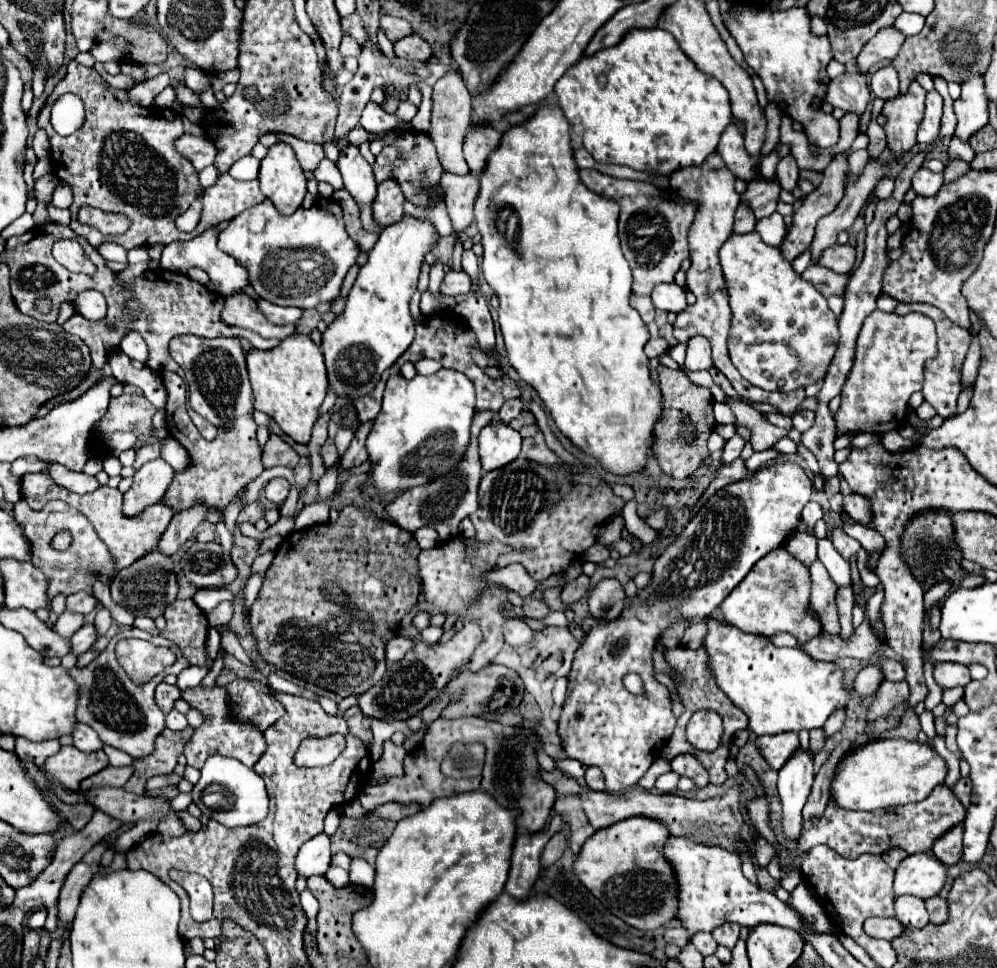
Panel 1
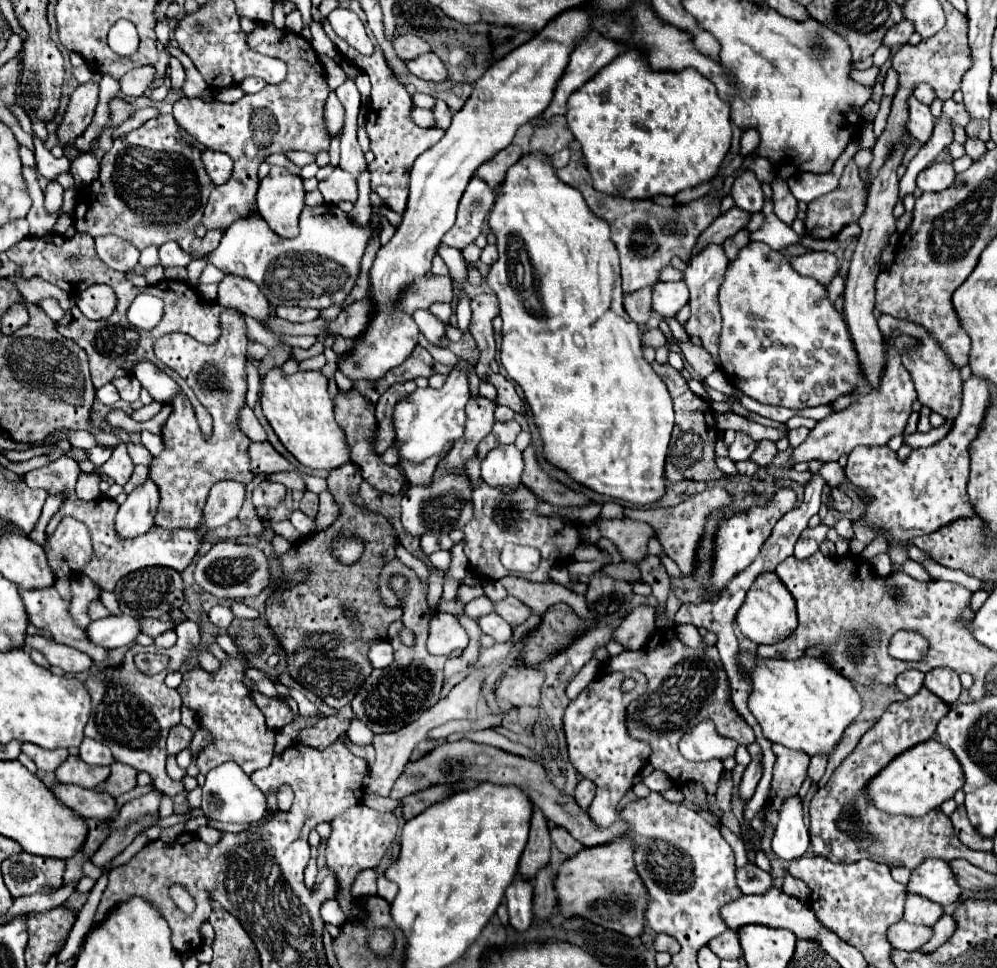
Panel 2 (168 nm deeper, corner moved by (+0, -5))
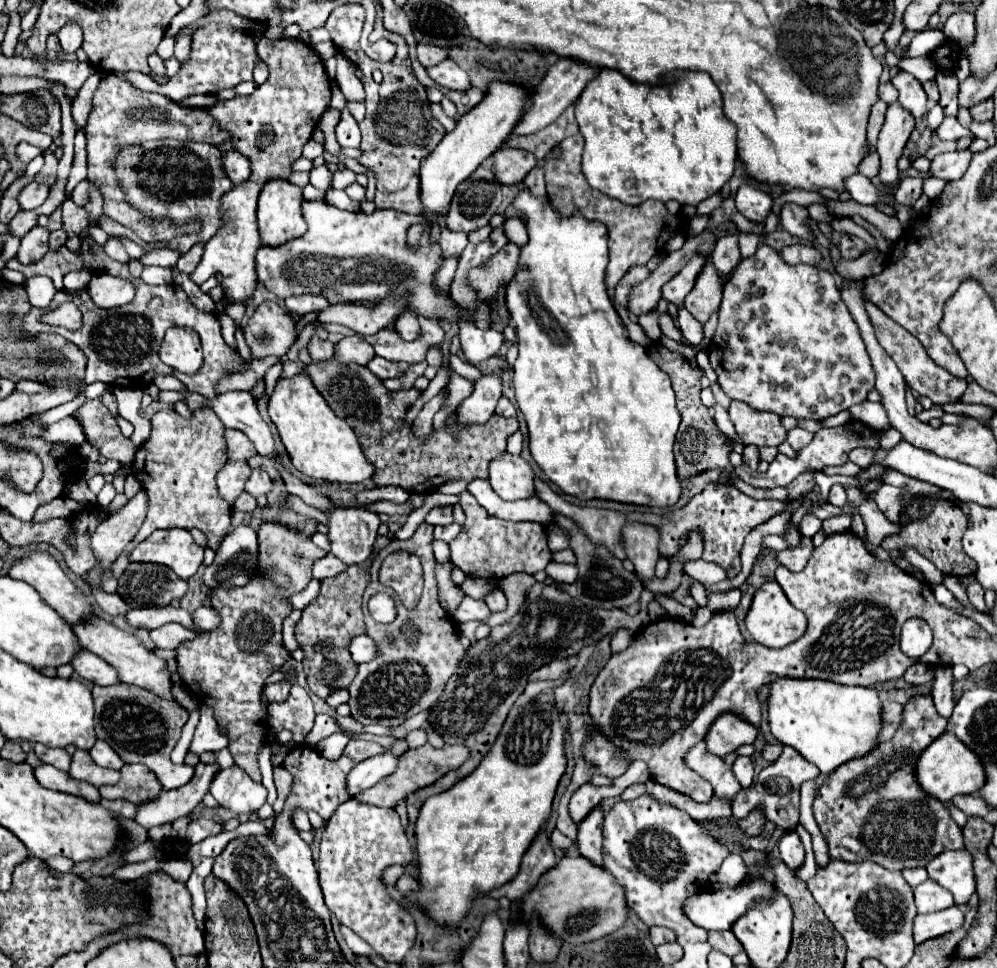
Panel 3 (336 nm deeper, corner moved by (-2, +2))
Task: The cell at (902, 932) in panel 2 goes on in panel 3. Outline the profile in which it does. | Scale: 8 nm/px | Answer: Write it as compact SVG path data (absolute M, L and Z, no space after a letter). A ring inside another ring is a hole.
M956 906L932 914L918 914L914 920L914 940L916 944L920 944L930 938L954 932L956 928L962 926L964 926L964 914Z

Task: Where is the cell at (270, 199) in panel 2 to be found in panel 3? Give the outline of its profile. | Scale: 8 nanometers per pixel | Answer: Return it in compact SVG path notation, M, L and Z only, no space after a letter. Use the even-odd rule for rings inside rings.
M270 180L258 200L258 232L262 246L276 248L306 232L300 212L302 188L288 180Z

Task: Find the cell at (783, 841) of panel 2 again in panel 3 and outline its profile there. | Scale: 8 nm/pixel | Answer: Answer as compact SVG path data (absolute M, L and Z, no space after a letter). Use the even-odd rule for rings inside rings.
M786 832L780 840L780 858L794 874L804 866L804 846L796 832Z

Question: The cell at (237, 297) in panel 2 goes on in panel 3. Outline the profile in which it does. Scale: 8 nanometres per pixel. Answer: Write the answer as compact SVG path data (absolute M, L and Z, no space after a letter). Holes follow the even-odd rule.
M260 304L256 308L256 322L244 328L244 338L252 360L266 356L282 358L298 338L296 318L278 304Z

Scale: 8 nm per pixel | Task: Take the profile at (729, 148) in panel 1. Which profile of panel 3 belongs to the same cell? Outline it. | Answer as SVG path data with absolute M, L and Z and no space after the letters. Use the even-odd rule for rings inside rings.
M742 184L736 194L736 208L742 216L746 216L754 224L764 224L766 216L770 214L772 198L758 190L752 184Z

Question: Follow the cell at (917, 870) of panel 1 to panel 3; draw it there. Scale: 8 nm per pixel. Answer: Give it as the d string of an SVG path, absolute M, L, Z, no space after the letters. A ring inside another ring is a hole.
M968 850L942 852L926 866L928 876L954 894L956 904L966 904L976 892L972 854Z

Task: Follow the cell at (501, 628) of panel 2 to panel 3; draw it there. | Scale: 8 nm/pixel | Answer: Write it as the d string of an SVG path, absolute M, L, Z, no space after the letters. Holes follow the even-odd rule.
M466 596L466 598L462 598L462 602L460 602L460 606L454 610L454 614L452 614L452 618L456 620L456 622L468 622L468 620L478 620L478 622L482 622L484 618L488 618L490 616L490 610L488 610L488 606L482 602L482 600L474 600L474 598L470 598L470 596Z

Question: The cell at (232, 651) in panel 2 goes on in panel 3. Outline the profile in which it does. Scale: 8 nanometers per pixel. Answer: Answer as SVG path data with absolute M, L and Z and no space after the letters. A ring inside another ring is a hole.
M174 606L138 608L138 610L130 610L126 614L126 618L132 628L146 628L146 630L154 630L154 628L160 628L170 622L182 624L184 628L188 628L188 624L192 624L190 612L184 608L174 608Z

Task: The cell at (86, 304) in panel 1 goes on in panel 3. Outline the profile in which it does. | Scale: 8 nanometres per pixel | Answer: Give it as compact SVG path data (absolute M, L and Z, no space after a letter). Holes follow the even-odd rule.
M98 272L92 276L88 284L88 292L96 306L116 308L116 306L128 304L134 298L136 286L130 280L108 276L108 272Z

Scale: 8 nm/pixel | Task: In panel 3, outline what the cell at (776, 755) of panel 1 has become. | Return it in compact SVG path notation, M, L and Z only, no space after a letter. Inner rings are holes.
M784 746L784 752L776 762L772 762L768 768L764 768L758 774L758 780L750 788L742 788L734 800L732 800L732 814L734 818L746 818L750 810L754 810L758 804L764 804L766 818L774 822L776 826L784 830L794 830L798 824L798 804L800 804L800 786L806 780L814 780L820 776L820 770L804 760L794 748Z

